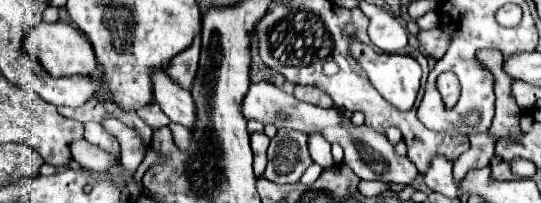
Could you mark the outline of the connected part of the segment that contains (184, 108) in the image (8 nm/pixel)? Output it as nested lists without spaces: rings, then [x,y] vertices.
[[[153,69],[151,79],[155,103],[159,103],[159,107],[171,121],[191,129],[195,123],[195,103],[191,93],[187,89],[179,89],[179,85],[171,81],[165,69]]]

